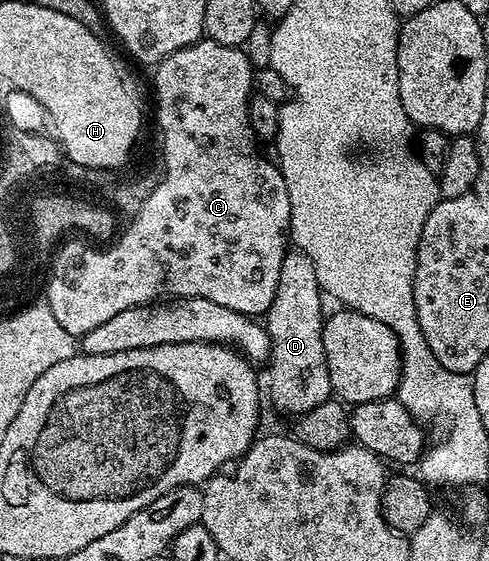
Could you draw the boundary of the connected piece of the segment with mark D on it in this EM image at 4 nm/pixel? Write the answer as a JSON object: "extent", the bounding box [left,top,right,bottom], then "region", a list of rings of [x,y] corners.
{"extent":[265,252,332,414],"region":[[[298,252],[287,253],[281,264],[281,276],[277,276],[277,296],[273,296],[273,304],[265,315],[271,341],[265,390],[271,393],[272,404],[283,414],[304,414],[332,397],[323,343],[323,302],[325,295],[317,284],[313,260]]]}

